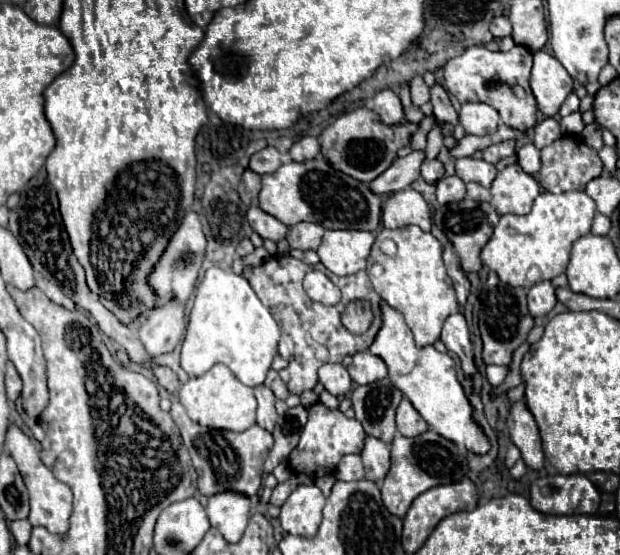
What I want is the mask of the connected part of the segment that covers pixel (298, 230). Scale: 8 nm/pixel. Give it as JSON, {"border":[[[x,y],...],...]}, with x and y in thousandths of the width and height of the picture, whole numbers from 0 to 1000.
{"border":[[[479,402],[463,416],[463,434],[473,449],[511,449],[524,413],[515,402]]]}

